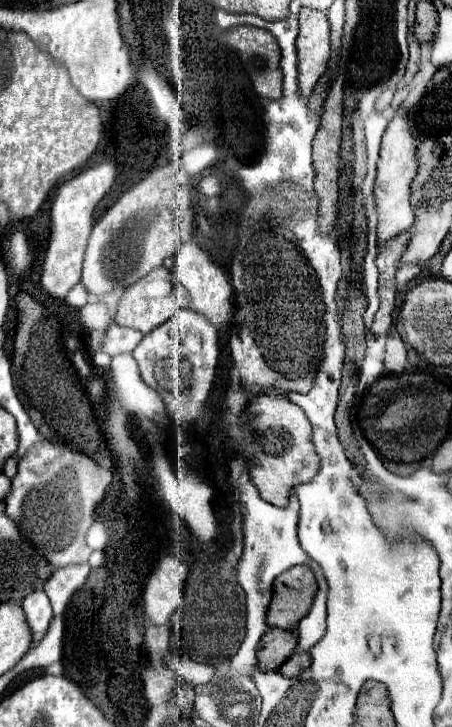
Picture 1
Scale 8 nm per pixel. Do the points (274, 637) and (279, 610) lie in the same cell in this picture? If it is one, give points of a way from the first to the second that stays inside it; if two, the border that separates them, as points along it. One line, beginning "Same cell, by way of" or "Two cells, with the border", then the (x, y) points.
Two cells, with the border (269, 627), (279, 627), (284, 628), (285, 630), (295, 630)

